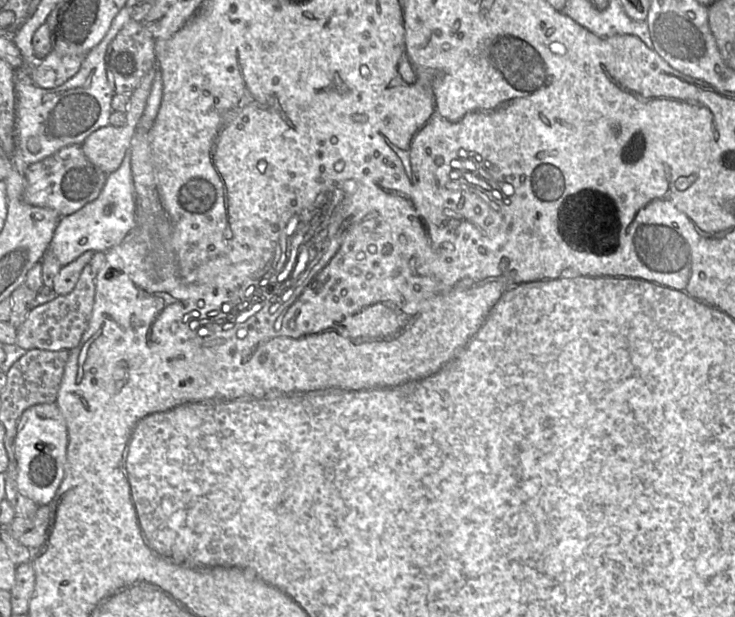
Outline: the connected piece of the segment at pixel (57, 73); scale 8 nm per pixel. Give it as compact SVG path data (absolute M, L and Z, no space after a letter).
M51 51L29 71L29 78L32 83L41 88L56 88L79 71L83 58L61 56L55 51Z

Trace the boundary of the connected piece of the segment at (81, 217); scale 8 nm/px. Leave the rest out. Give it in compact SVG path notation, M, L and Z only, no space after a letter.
M130 151L117 170L107 176L98 197L73 214L61 217L48 250L65 266L84 252L106 252L118 245L136 226L135 196L131 173Z

